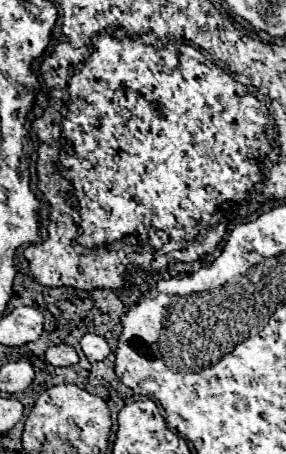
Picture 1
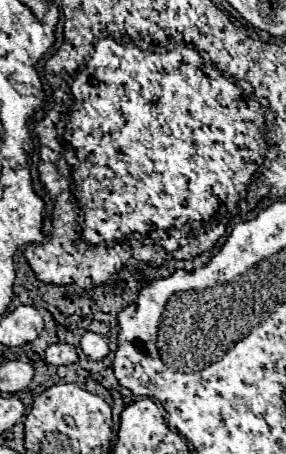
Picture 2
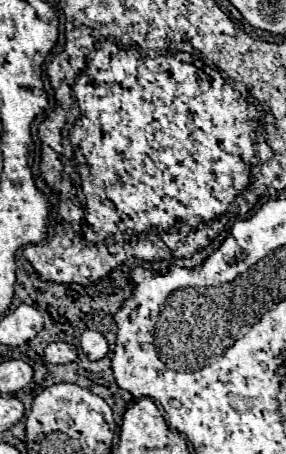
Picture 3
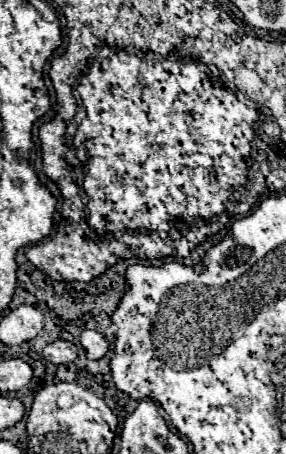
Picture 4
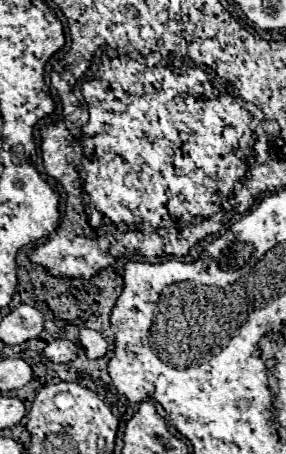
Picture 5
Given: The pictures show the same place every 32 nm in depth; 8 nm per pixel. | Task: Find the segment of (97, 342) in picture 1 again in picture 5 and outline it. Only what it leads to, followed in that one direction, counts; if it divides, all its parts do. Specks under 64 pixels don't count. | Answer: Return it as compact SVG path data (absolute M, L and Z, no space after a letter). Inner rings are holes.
M90 328L80 330L80 338L78 340L80 340L80 344L82 344L82 348L84 348L88 358L102 358L108 352L108 342L96 330L90 330Z

